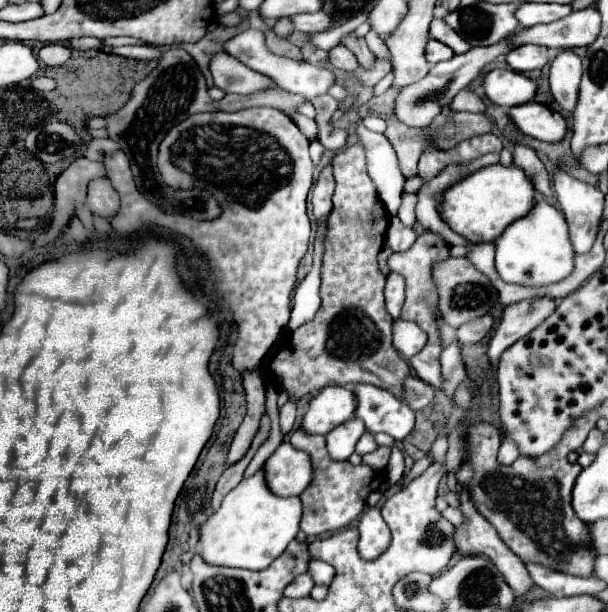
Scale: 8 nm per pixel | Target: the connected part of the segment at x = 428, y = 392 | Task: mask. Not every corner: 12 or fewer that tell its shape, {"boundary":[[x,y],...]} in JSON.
{"boundary":[[409,377],[403,401],[411,409],[427,407],[435,397],[429,383]]}

